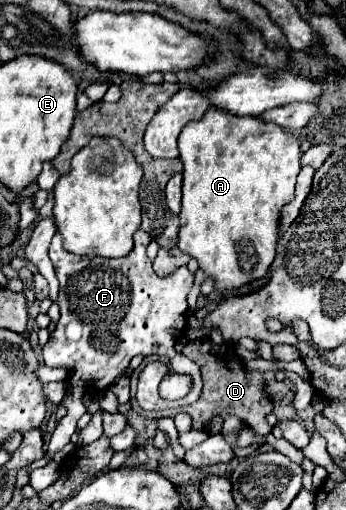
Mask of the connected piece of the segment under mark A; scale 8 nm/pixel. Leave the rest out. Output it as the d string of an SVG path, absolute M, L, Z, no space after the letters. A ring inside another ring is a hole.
M209 108L201 122L189 122L179 136L179 152L183 162L183 208L177 248L199 262L199 268L215 280L215 290L245 286L265 278L275 260L275 244L279 238L279 212L295 198L295 178L301 170L299 140L281 126L263 122L253 116L233 116L225 110Z

